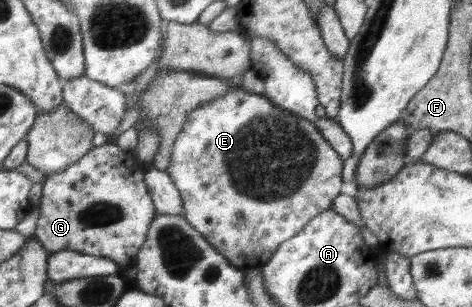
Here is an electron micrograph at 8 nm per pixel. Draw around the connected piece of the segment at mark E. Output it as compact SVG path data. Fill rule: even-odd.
M243 88L235 89L221 99L203 104L190 114L190 120L186 121L185 128L179 133L178 140L175 141L170 166L165 171L169 173L171 180L179 189L183 201L183 217L186 221L242 271L262 268L277 252L279 245L285 244L290 238L301 233L318 214L331 209L333 201L341 192L341 184L343 183L341 177L343 159L340 158L338 151L326 141L318 127L298 114L275 105L265 95L250 94Z

